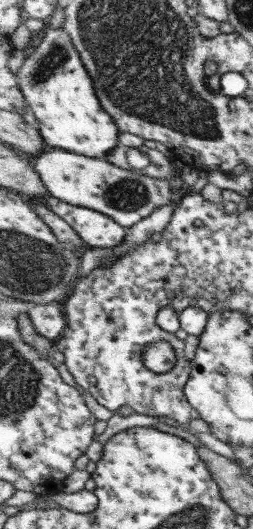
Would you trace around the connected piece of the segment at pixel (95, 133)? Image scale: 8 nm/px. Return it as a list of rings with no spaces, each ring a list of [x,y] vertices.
[[[45,28],[45,36],[37,48],[27,53],[23,65],[16,72],[18,83],[28,104],[31,108],[31,117],[39,124],[38,129],[42,133],[46,147],[65,148],[69,152],[83,152],[85,156],[99,156],[106,160],[106,156],[120,145],[120,130],[115,126],[114,118],[103,108],[99,100],[98,90],[95,88],[94,80],[89,76],[87,66],[83,64],[83,58],[73,38],[63,28]]]

